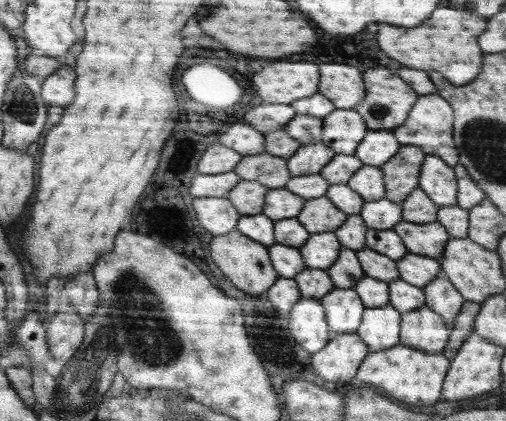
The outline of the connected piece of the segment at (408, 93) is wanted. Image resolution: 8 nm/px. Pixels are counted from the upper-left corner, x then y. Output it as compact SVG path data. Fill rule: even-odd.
M387 68L367 70L363 74L363 82L367 82L367 98L355 105L354 109L365 119L366 126L371 130L392 130L401 126L410 116L410 110L414 108L415 100L417 100L417 94L411 90L411 86L405 84L395 74L391 74Z

